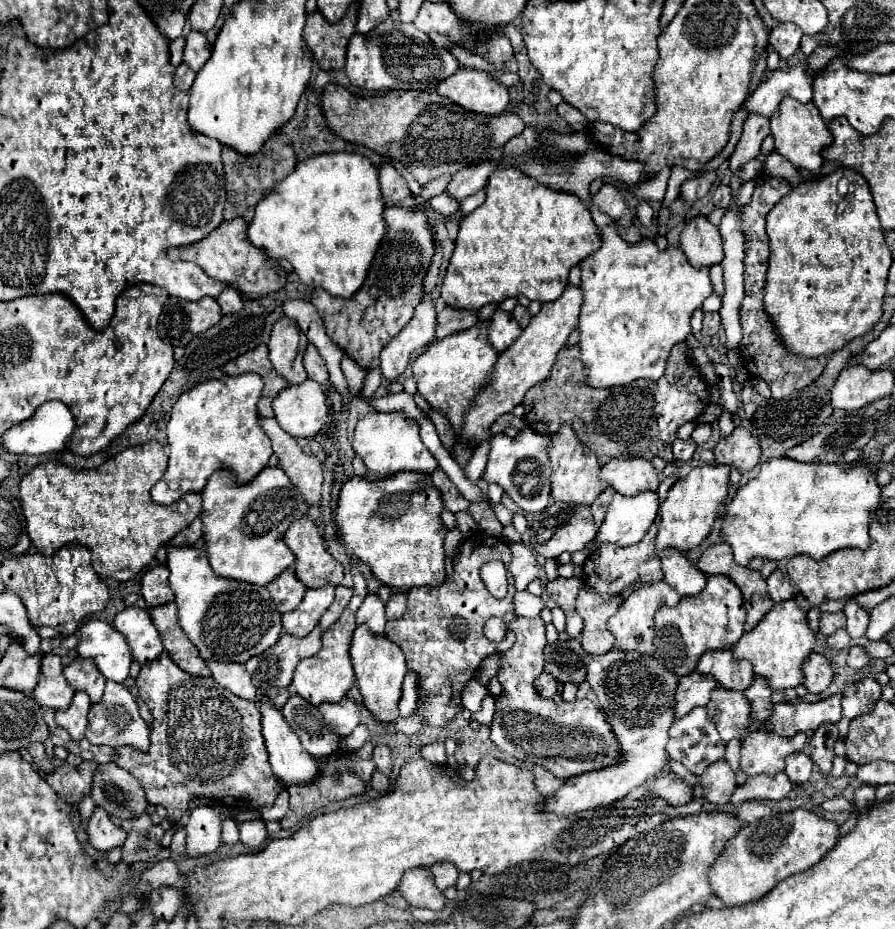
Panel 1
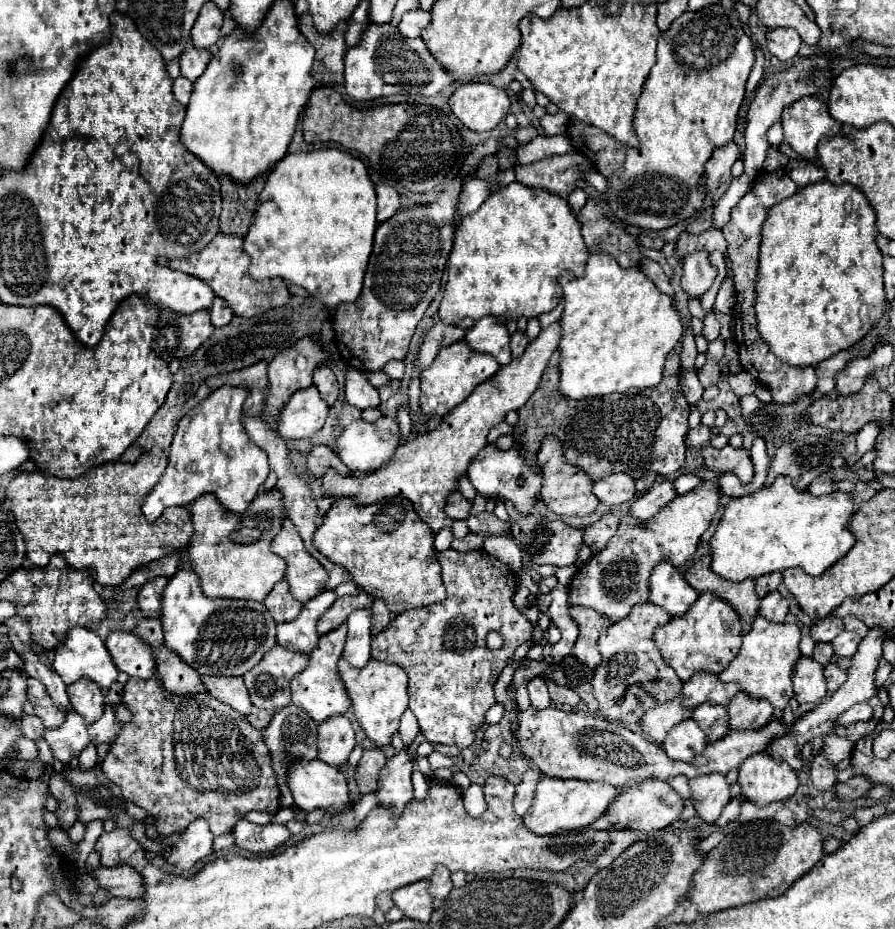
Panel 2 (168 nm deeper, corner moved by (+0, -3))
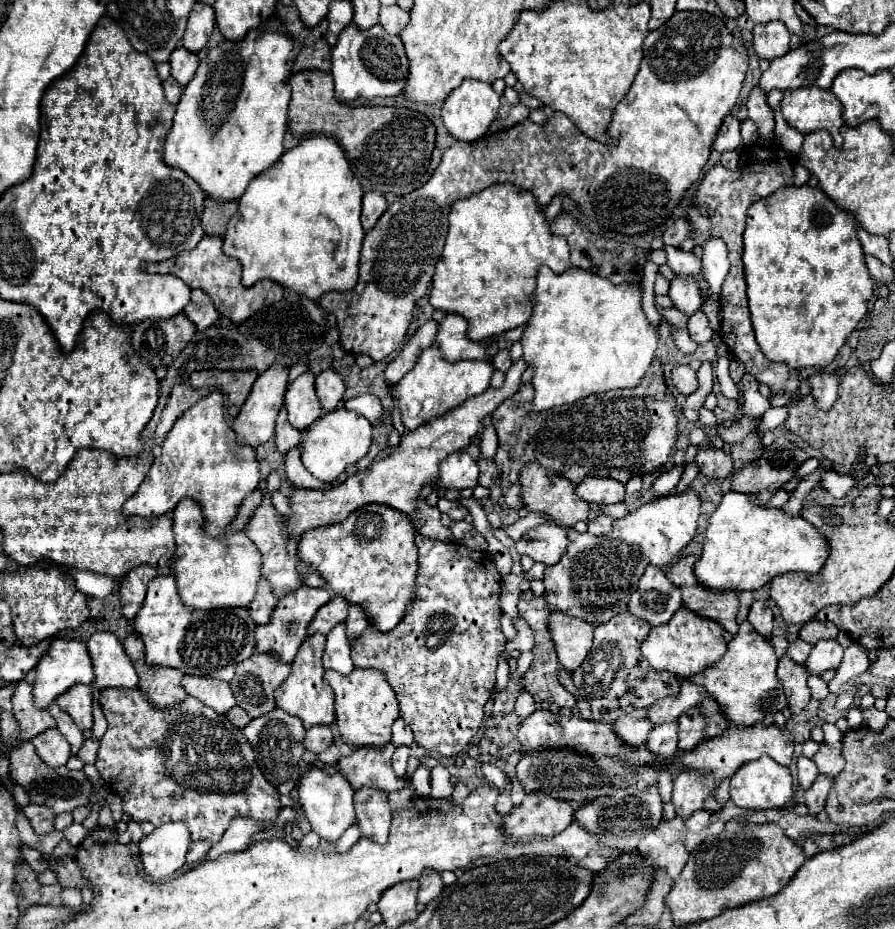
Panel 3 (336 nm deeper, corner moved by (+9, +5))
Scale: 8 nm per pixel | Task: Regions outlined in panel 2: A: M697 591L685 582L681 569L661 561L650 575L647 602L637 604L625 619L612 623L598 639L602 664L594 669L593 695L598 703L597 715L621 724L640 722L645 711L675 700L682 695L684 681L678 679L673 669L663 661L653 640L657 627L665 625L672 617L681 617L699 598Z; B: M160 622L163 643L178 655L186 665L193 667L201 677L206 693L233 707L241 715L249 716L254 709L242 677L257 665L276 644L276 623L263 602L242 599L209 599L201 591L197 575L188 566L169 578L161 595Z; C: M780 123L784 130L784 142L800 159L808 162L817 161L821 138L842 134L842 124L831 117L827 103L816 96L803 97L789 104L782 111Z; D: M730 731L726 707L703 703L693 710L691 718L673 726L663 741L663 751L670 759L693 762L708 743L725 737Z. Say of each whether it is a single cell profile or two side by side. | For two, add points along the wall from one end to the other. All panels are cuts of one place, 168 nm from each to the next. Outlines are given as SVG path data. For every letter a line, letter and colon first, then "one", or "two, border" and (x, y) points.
A: two, border (647, 602), (660, 606), (671, 617)
B: two, border (201, 677), (203, 675), (228, 675), (241, 678)
C: one
D: two, border (691, 718), (704, 733), (707, 743)

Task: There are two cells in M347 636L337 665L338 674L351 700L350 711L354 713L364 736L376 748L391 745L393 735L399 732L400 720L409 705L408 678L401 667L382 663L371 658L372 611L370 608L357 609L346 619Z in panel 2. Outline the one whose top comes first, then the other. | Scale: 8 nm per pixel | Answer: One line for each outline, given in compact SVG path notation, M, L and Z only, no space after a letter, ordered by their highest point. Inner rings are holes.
M370 608L357 609L346 619L347 636L342 659L351 667L362 669L371 660L372 611Z
M340 658L338 674L345 686L345 692L351 700L350 711L354 713L364 736L368 737L376 748L391 745L393 735L399 732L400 720L409 705L408 678L401 667L382 663L371 658L365 667L357 669Z

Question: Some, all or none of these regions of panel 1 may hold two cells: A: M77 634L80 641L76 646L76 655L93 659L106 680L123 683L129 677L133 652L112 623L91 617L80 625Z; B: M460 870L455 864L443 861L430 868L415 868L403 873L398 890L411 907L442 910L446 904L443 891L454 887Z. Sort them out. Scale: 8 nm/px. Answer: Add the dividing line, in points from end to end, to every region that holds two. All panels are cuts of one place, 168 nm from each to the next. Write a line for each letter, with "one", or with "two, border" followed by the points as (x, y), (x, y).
A: one
B: two, border (430, 868), (429, 871), (432, 874), (433, 882), (442, 891)

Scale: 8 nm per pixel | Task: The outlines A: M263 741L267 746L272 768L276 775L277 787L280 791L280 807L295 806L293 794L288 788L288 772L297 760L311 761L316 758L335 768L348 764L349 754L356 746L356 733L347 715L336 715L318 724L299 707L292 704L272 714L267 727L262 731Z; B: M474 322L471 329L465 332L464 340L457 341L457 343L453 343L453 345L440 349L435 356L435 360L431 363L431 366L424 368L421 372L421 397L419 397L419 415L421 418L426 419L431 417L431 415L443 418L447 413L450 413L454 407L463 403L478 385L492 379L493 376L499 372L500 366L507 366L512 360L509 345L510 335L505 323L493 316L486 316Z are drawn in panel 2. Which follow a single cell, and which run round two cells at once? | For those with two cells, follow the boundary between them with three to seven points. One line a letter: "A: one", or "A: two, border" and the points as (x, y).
A: two, border (318, 724), (315, 737), (317, 757)
B: two, border (463, 341), (476, 352), (490, 354), (499, 366)

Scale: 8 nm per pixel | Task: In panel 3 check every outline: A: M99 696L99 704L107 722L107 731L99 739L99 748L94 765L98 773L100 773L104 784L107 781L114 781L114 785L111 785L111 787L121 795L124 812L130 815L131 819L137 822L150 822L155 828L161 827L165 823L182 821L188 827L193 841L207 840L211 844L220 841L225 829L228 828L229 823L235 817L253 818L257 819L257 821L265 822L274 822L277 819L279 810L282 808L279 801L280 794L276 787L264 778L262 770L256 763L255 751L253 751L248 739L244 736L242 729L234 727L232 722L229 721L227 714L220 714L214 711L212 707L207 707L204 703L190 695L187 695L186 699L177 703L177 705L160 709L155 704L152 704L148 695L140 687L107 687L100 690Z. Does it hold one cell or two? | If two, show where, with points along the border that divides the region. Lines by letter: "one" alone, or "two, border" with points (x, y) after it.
A: one

